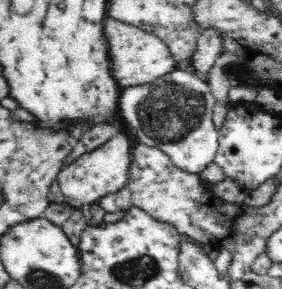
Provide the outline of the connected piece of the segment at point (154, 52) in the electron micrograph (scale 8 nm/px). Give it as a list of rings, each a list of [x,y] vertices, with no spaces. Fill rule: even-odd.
[[[114,18],[106,20],[104,36],[110,46],[110,68],[112,78],[116,81],[120,90],[129,89],[132,86],[150,84],[157,78],[174,71],[177,63],[174,61],[169,48],[162,42],[158,35],[138,30],[134,26],[126,26]]]

